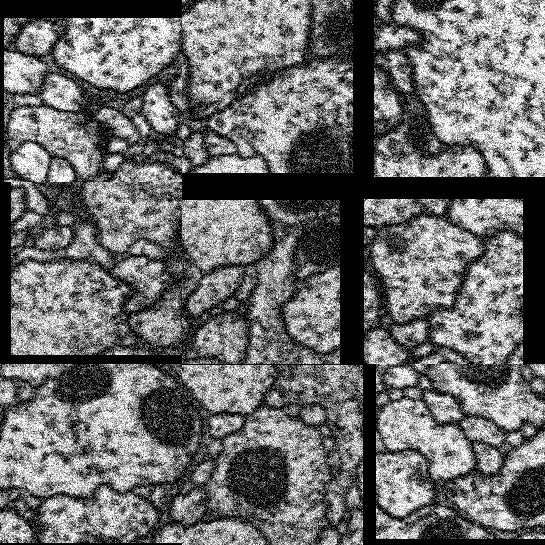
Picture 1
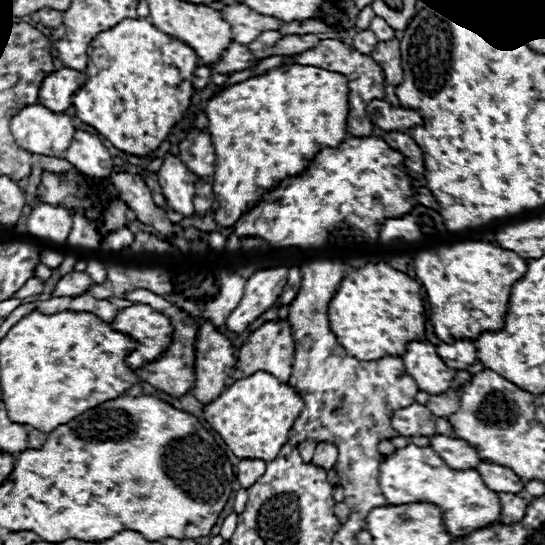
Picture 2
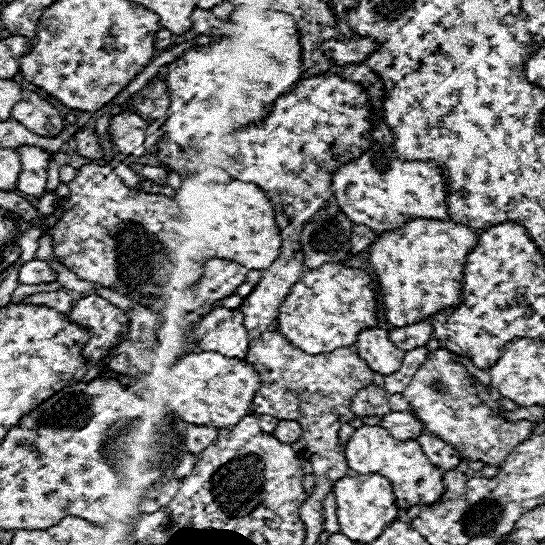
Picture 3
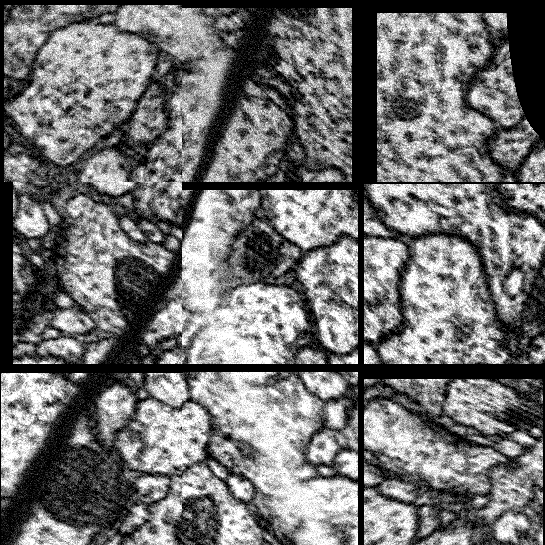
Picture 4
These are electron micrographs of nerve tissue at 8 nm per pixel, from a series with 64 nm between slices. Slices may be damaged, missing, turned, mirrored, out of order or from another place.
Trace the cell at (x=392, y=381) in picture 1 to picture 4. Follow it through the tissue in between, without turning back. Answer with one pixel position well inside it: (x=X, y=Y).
(x=323, y=450)

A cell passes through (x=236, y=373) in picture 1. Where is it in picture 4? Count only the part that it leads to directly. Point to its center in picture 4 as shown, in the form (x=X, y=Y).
(x=170, y=441)

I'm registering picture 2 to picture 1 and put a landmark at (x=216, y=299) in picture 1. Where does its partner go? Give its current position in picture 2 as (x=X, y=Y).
(x=259, y=309)

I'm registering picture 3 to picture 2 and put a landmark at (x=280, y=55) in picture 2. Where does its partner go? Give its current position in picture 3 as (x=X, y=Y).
(x=231, y=19)

